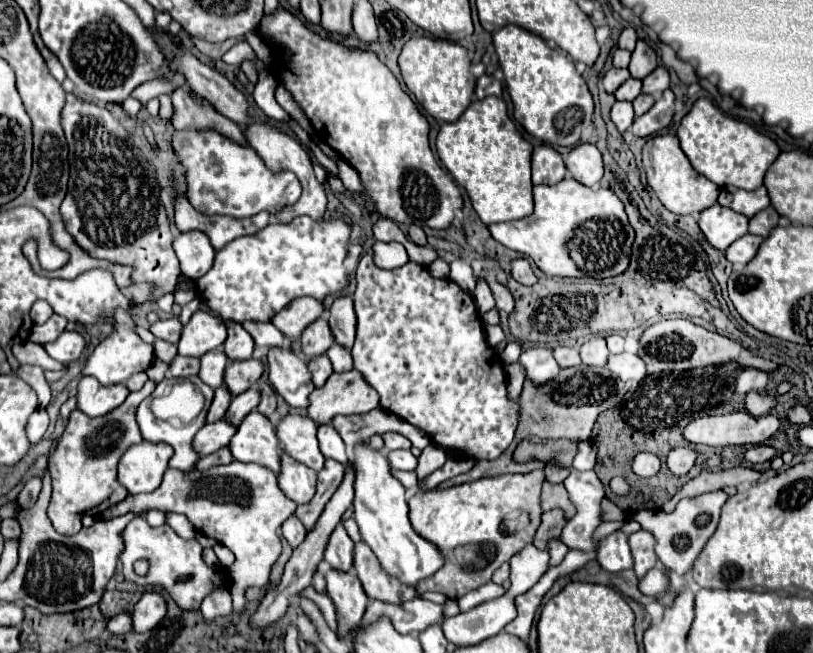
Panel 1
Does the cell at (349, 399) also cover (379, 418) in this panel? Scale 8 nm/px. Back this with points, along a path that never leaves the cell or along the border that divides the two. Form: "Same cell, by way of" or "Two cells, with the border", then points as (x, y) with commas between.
Two cells, with the border (331, 423), (332, 419), (338, 415), (366, 414), (380, 408)

